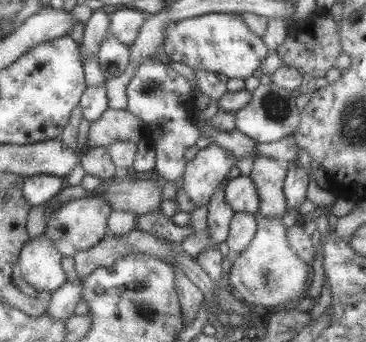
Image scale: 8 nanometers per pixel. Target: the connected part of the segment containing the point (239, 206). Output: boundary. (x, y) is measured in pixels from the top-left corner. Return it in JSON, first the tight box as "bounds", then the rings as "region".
{"bounds":[224,175,258,215],"region":[[[239,175],[229,179],[224,189],[225,203],[234,213],[255,215],[258,208],[258,194],[249,176]]]}

